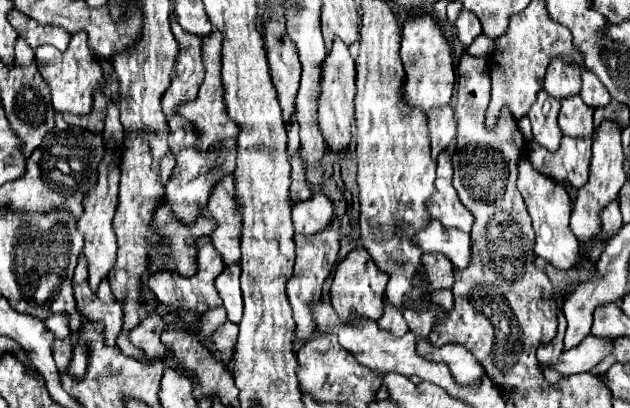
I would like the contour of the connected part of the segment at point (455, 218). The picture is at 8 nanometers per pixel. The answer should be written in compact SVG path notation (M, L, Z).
M444 151L440 155L440 173L436 177L436 191L432 193L432 197L428 199L428 213L436 219L442 221L444 227L454 227L460 231L472 229L474 217L472 213L462 205L462 201L458 199L458 193L452 185L452 161L450 161L450 153Z

